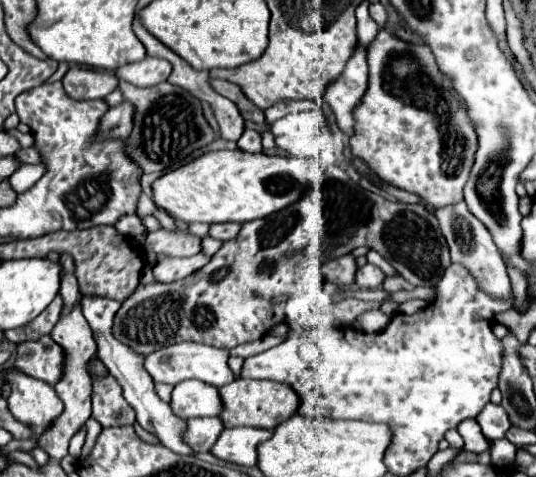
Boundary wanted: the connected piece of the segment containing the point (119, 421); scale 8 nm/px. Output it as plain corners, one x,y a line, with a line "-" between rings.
107,375
103,379
93,379
93,417
103,427
115,427
115,425
133,425
135,415
133,407
125,403
121,395
121,385

